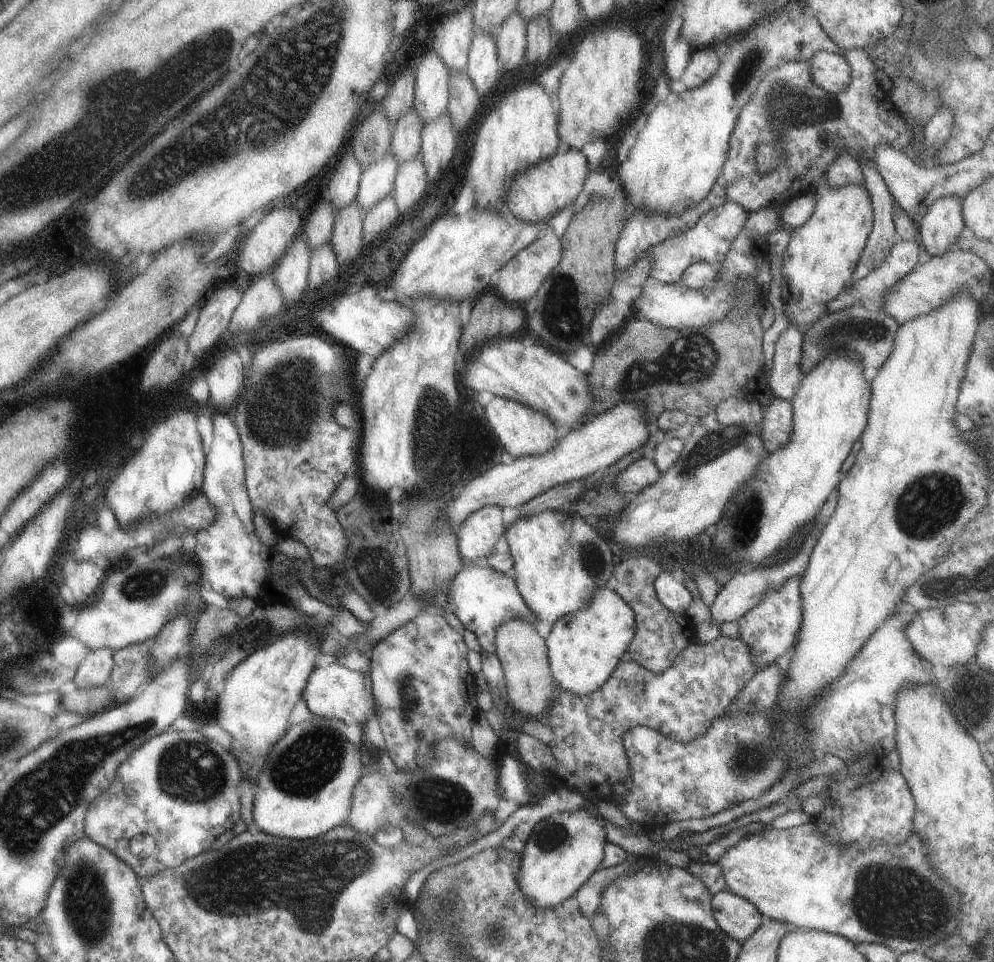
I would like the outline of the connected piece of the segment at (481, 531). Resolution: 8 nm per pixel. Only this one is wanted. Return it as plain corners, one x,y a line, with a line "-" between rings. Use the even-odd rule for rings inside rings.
483,505
473,511
454,531
456,545
461,559
477,559
483,561
494,552
493,546
504,535
501,523
501,509
493,505

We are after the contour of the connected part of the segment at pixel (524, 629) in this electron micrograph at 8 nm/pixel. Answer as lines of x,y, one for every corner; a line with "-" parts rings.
511,619
500,624
495,632
494,655
502,668
504,687
511,708
525,718
542,721
556,691
548,669
544,638
539,637
532,624
521,619

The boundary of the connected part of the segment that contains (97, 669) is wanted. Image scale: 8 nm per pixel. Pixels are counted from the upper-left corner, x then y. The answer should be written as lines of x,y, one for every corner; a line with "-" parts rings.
107,647
90,649
75,670
72,679
75,688
90,689
103,685
112,669
112,653

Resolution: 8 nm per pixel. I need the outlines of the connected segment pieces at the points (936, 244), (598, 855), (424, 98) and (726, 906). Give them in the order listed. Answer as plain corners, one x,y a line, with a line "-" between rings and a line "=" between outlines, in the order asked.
939,196
927,206
917,227
919,240
925,249
924,257
939,256
952,248
964,229
961,198
=
579,807
573,812
553,813
532,826
518,870
518,887
535,908
549,908
574,894
592,872
600,867
605,837
604,822
=
425,52
419,58
419,66
415,68
413,75
412,109
421,121
422,128
446,112
448,74
442,60
436,54
=
727,890
711,895
710,902
717,927
739,944
761,924
762,915
757,908

